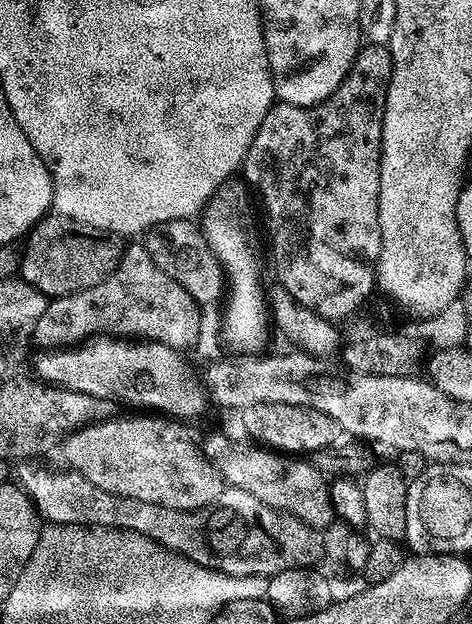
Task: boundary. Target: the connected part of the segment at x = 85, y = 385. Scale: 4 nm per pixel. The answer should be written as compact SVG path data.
M94 335L68 347L45 347L40 351L33 357L32 372L49 385L114 400L122 406L142 405L142 410L170 419L197 417L207 406L204 386L181 358L184 356L158 341Z

